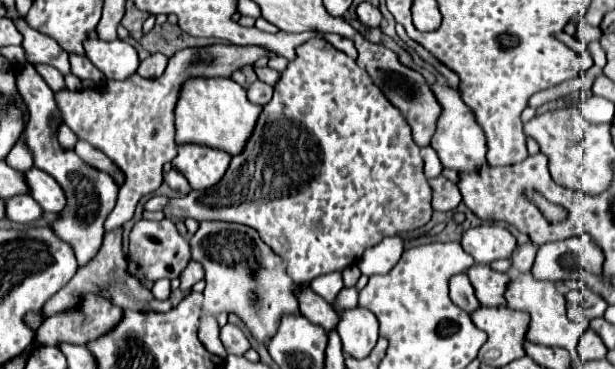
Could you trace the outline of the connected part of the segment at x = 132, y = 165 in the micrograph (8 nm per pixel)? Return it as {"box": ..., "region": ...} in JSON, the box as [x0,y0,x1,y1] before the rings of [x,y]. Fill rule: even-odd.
{"box":[57,45,273,229],"region":[[[211,45],[203,49],[185,49],[169,59],[165,75],[161,79],[141,79],[137,73],[123,81],[107,81],[103,87],[91,87],[81,91],[59,91],[57,103],[65,115],[65,123],[75,131],[79,139],[89,141],[101,149],[113,163],[125,173],[125,185],[119,189],[117,205],[105,221],[105,229],[121,227],[127,223],[141,197],[157,191],[163,183],[163,165],[177,155],[173,139],[173,107],[181,83],[189,77],[231,77],[231,73],[243,65],[253,65],[259,57],[273,57],[261,47],[233,47]]]}

